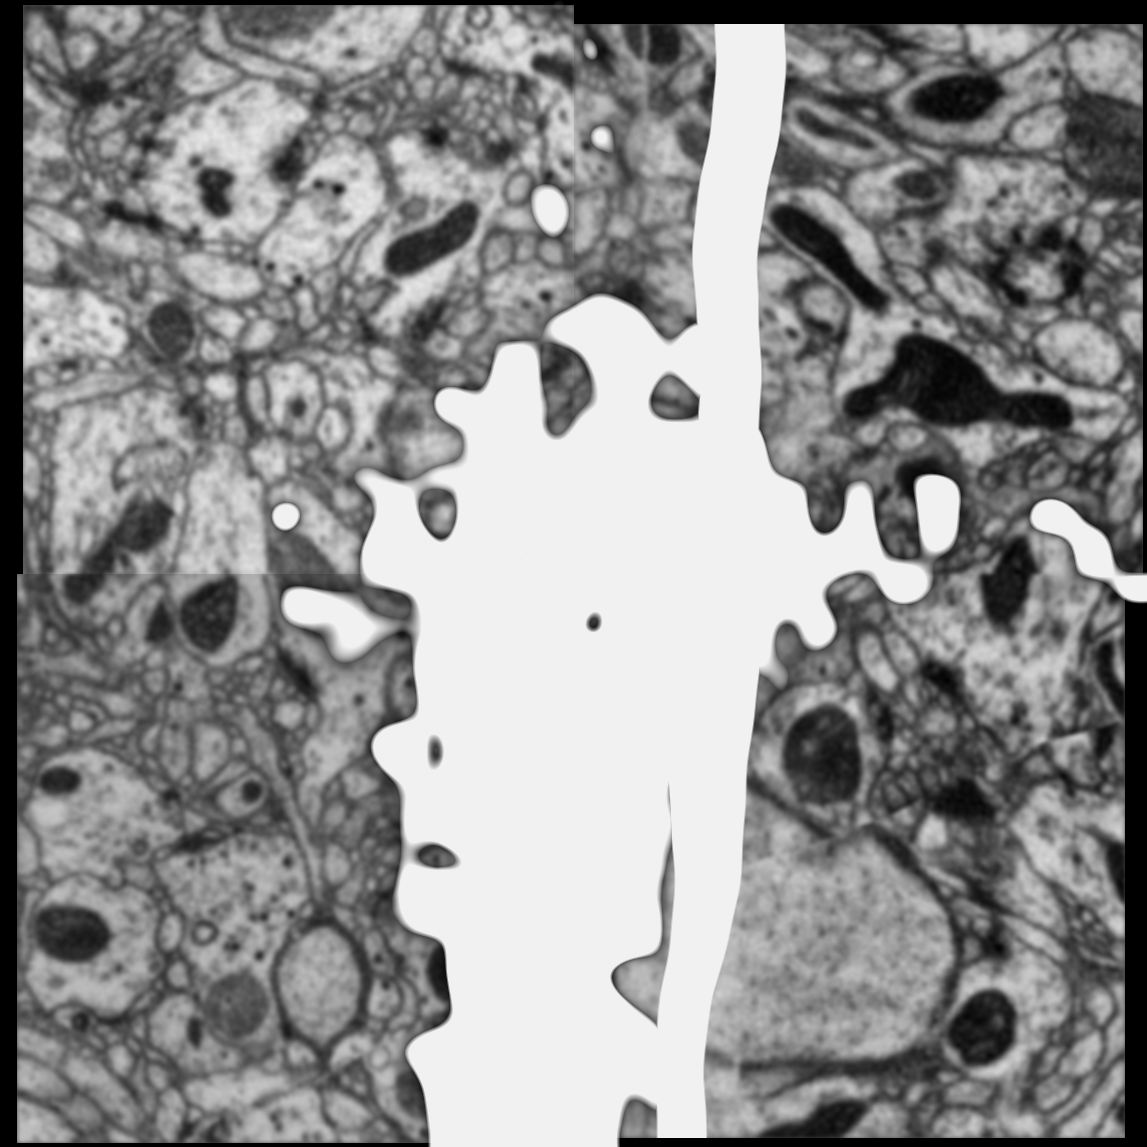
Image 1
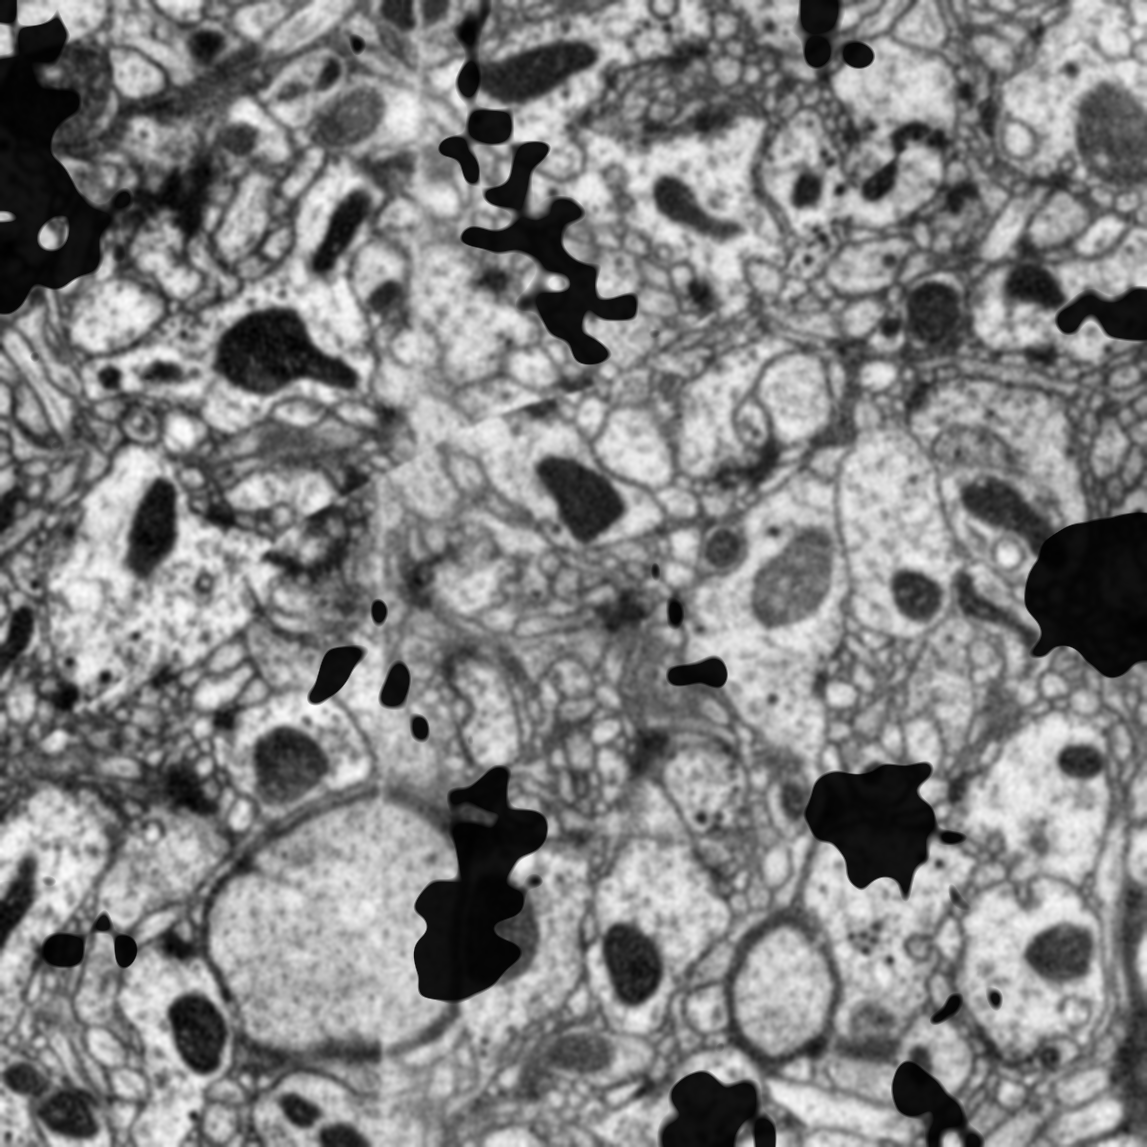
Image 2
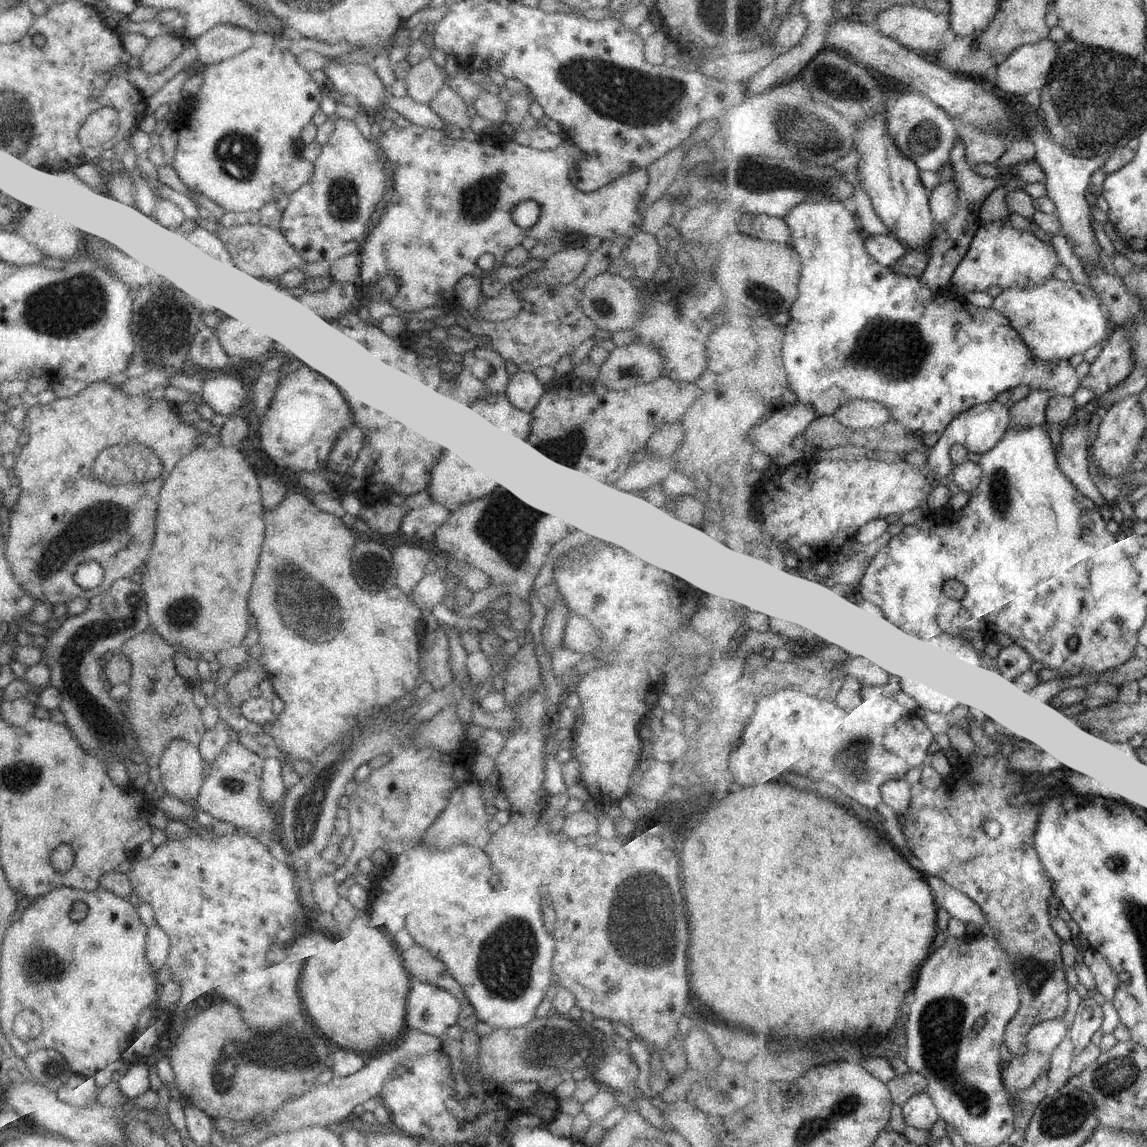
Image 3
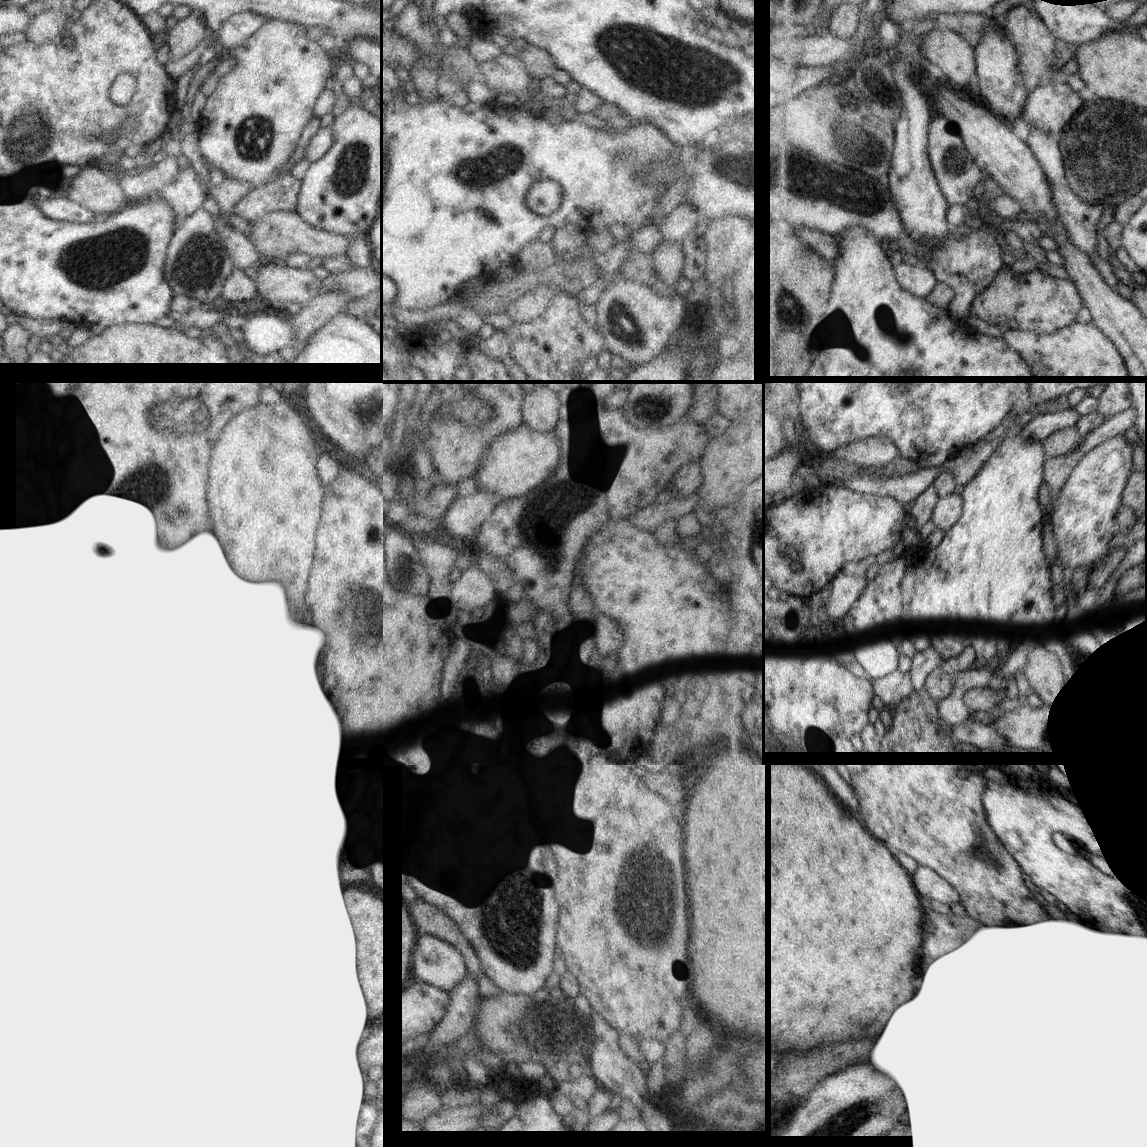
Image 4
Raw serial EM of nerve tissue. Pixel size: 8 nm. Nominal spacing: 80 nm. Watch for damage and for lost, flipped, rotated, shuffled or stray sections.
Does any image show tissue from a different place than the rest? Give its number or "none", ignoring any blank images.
none

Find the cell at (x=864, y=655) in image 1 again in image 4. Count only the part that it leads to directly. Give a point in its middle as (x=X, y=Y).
(x=875, y=654)

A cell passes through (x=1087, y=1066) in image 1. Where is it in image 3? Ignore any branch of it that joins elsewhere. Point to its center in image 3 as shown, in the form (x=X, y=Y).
(x=1043, y=1039)

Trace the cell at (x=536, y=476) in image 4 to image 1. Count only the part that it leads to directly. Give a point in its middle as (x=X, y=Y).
(x=435, y=447)

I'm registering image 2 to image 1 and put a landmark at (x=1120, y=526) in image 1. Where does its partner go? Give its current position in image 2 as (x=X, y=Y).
(x=62, y=477)

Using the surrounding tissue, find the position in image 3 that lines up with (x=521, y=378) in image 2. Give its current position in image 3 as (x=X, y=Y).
(x=634, y=379)

